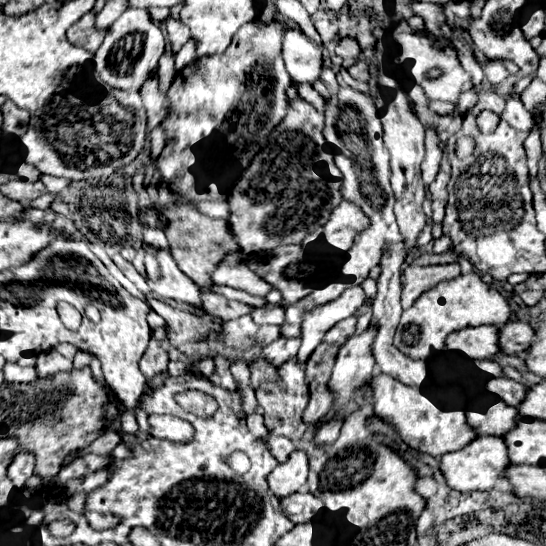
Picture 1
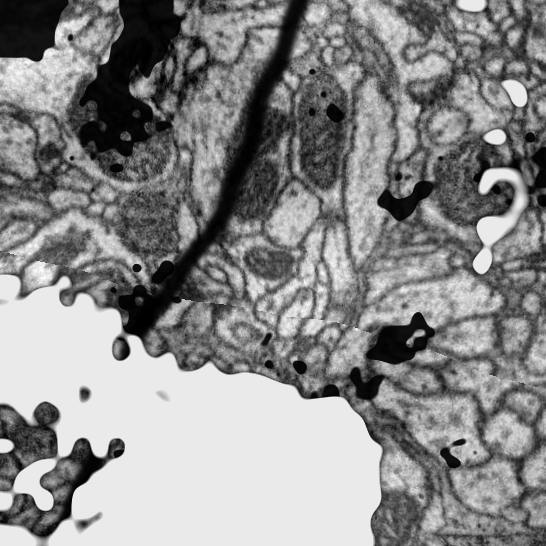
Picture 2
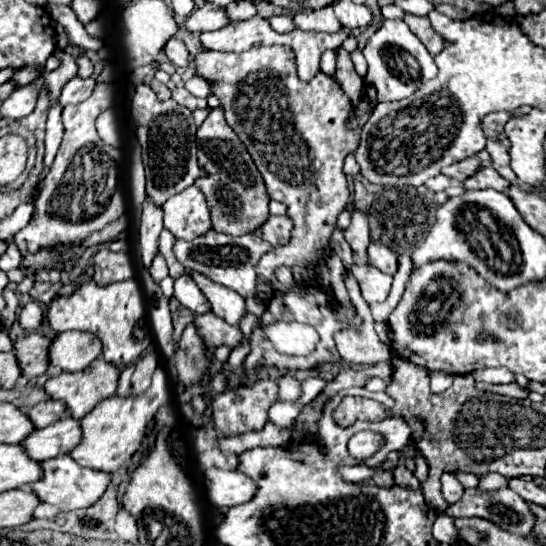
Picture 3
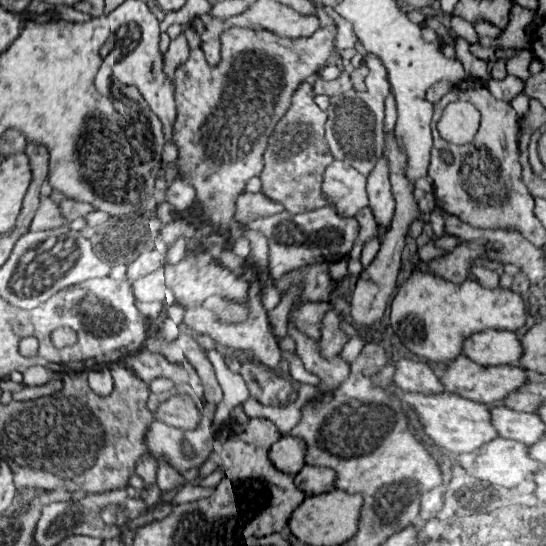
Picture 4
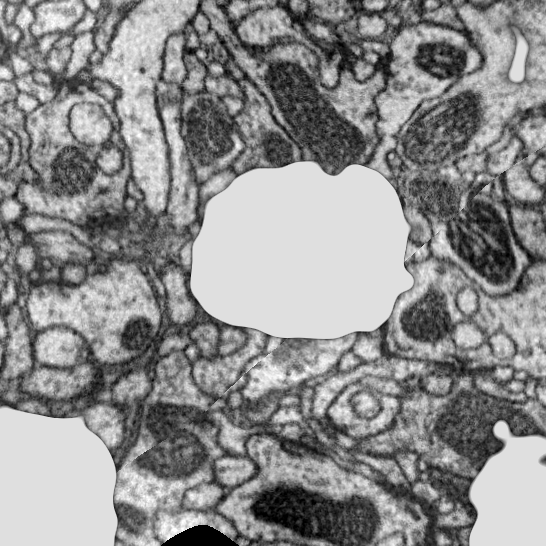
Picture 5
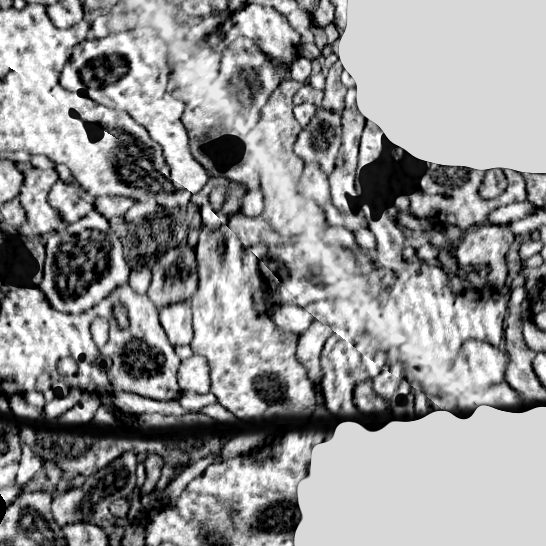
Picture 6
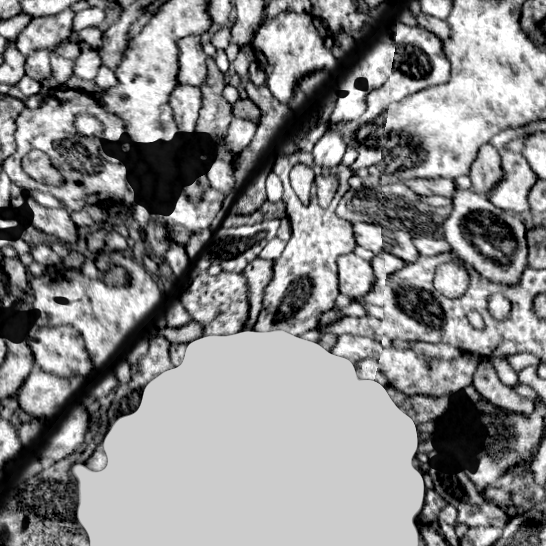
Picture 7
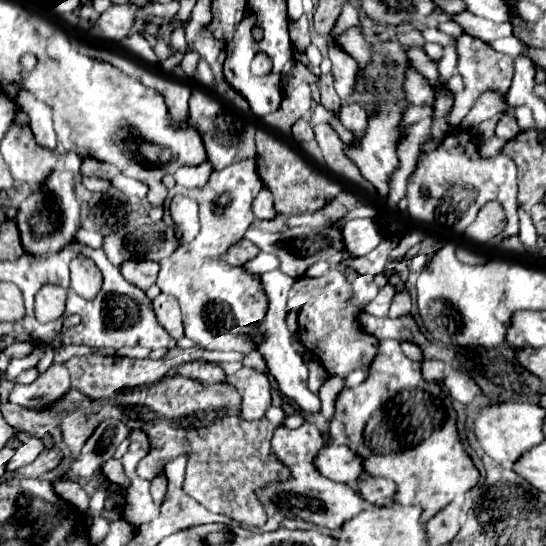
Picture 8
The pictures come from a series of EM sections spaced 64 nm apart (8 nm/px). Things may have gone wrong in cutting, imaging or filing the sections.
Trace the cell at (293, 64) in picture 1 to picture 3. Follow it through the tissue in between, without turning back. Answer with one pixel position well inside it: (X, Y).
(198, 87)

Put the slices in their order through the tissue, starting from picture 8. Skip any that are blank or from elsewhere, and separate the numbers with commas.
8, 7, 6, 5, 4, 3, 2, 1

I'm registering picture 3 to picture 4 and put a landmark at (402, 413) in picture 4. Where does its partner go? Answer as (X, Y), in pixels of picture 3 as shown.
(150, 426)

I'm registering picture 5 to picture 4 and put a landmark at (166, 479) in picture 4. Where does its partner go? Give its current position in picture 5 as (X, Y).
(388, 458)

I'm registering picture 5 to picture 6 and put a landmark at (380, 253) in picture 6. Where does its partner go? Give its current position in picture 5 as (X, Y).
(157, 247)

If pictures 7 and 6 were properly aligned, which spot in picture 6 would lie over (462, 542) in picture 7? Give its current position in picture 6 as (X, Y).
(105, 536)

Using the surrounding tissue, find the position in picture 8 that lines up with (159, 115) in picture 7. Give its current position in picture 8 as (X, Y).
(381, 145)

